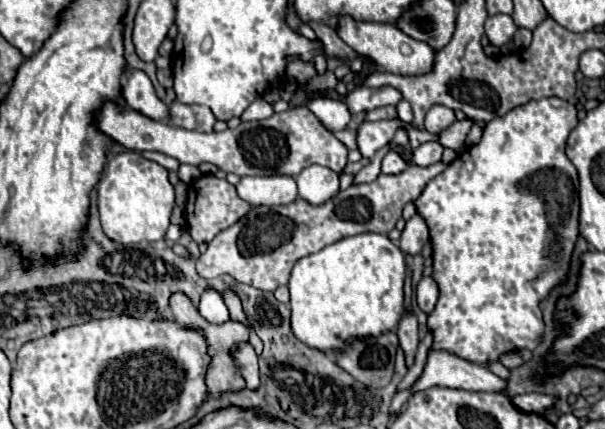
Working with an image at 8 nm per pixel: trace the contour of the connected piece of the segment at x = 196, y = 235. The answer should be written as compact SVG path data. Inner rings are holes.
M203 174L199 180L195 180L189 186L189 196L187 196L187 208L185 208L185 218L189 224L189 234L197 244L209 243L221 230L233 226L237 220L241 220L247 212L251 210L245 200L241 200L235 192L235 186L231 186L227 180L219 180L217 176Z

